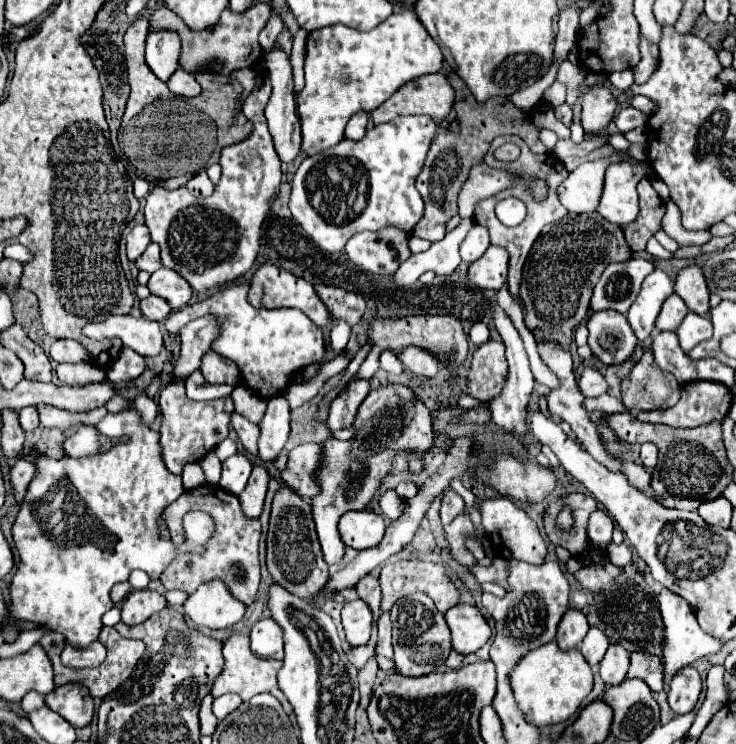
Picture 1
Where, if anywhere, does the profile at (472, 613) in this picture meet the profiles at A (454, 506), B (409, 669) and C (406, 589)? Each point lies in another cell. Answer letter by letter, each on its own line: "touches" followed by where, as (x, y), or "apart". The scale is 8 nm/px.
A: apart
B: touches (449, 631)
C: touches (450, 607)

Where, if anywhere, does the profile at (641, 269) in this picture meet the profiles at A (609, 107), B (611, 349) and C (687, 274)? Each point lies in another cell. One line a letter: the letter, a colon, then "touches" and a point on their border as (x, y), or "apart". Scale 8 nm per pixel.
A: apart
B: touches (610, 309)
C: apart

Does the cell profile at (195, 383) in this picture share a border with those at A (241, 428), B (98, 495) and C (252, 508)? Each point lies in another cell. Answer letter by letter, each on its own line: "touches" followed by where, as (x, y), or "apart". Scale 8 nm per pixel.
A: apart
B: apart
C: apart

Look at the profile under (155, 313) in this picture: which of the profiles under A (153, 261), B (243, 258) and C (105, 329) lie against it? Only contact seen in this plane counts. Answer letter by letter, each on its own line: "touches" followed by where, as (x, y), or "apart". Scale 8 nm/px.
A: apart
B: apart
C: touches (150, 319)

